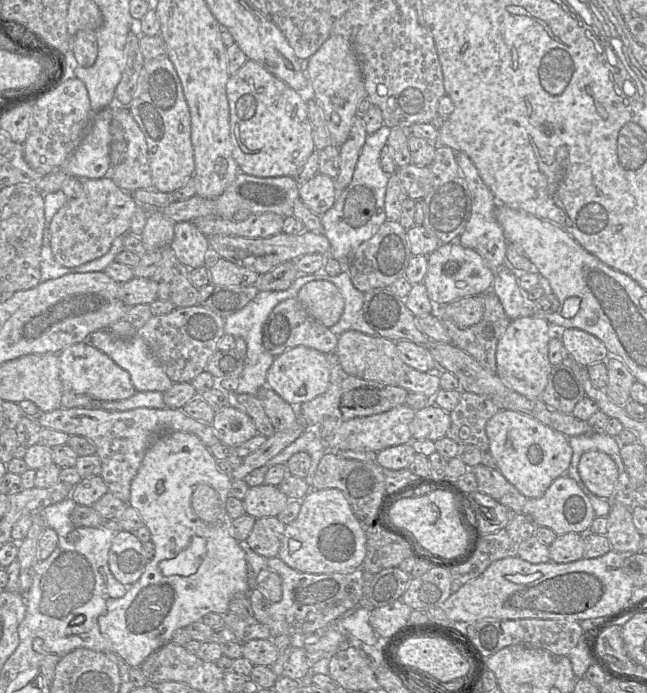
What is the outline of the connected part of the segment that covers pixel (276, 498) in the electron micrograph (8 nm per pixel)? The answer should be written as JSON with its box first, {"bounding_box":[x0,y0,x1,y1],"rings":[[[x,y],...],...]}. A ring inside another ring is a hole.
{"bounding_box":[242,483,290,519],"rings":[[[263,483],[249,487],[242,501],[246,514],[259,519],[277,516],[290,499],[277,486]]]}

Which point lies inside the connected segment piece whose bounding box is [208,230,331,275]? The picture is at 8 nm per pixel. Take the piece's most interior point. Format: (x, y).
(262, 255)

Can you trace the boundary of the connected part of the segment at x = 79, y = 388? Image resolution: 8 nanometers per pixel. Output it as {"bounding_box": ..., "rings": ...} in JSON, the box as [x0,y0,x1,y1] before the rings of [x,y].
{"bounding_box":[58,341,136,401],"rings":[[[89,341],[73,344],[58,354],[63,392],[86,395],[98,401],[116,401],[131,397],[136,389],[130,374]]]}

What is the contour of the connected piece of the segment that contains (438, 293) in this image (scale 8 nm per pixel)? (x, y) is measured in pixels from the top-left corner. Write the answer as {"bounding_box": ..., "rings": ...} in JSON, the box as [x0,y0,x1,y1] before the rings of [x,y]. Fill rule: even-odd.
{"bounding_box":[423,241,495,307],"rings":[[[458,241],[441,244],[427,259],[428,269],[423,283],[429,299],[436,307],[464,297],[485,294],[492,288],[495,272],[486,266],[475,250],[462,246]]]}

